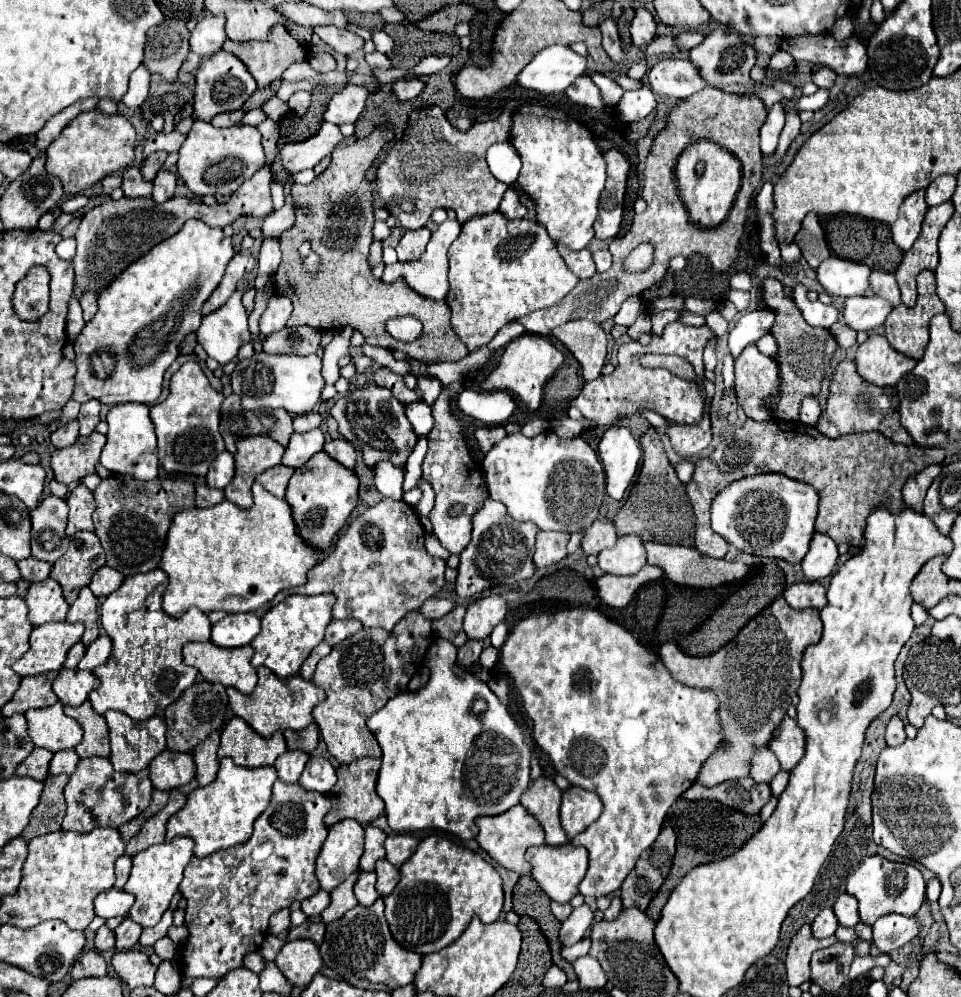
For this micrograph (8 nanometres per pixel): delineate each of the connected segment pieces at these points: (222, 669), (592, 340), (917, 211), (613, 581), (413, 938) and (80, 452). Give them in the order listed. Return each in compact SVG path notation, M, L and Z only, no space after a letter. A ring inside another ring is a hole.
M211 640L189 642L183 646L183 662L195 666L207 682L233 686L251 694L257 684L257 670L251 666L253 648L217 648Z
M573 320L557 326L551 334L559 338L579 360L585 374L583 378L587 382L601 376L601 368L605 366L607 356L607 336L597 322Z
M917 190L903 200L901 210L899 210L899 218L891 226L893 242L901 250L909 250L913 246L913 242L917 240L917 236L921 232L923 218L925 218L925 212L927 212L925 190Z
M645 564L637 574L633 576L615 576L615 574L603 574L599 578L595 578L595 586L597 586L597 594L599 598L611 606L611 608L625 608L633 594L637 592L639 586L643 586L645 582L657 580L663 576L663 570L651 564Z
M445 836L423 838L415 854L399 870L399 884L383 898L385 916L395 942L411 952L425 956L453 944L473 916L479 916L485 924L501 916L503 882L497 870L477 852Z
M93 432L89 436L79 436L69 448L59 448L53 452L53 472L55 480L73 486L87 474L95 474L95 464L105 446L105 436Z

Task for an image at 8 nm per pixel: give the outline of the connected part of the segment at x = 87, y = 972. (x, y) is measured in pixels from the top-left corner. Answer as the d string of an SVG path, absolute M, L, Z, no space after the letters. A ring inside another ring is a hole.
M91 950L91 952L83 952L77 960L75 966L71 970L73 980L79 978L87 978L87 976L105 976L107 974L107 962L103 958L103 954Z

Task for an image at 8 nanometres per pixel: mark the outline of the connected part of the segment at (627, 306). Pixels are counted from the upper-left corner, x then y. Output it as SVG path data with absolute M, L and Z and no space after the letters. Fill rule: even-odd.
M631 298L631 300L625 300L621 310L615 314L615 324L623 324L623 326L631 326L637 316L643 312L643 306L641 306L641 300L639 298Z

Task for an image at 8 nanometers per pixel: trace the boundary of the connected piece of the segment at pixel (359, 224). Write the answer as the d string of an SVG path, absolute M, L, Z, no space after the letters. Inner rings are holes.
M389 126L375 128L367 138L355 140L349 146L337 148L331 154L331 164L323 174L319 174L311 184L293 184L291 196L297 204L297 220L293 228L281 234L279 244L283 252L283 262L275 272L277 292L281 296L289 296L293 302L291 318L287 320L289 328L297 328L301 324L309 324L323 332L337 330L343 326L357 328L367 344L383 346L387 350L401 350L417 360L427 362L449 362L461 360L467 356L465 344L457 338L451 328L451 308L445 300L427 300L413 292L409 286L395 282L383 284L373 278L371 268L367 264L369 246L373 242L371 230L375 222L375 206L373 206L373 186L367 180L367 170L373 166L373 160L393 138ZM303 242L311 242L311 248L321 258L321 270L313 276L301 268L299 246ZM413 314L423 324L423 334L407 344L397 342L387 330L385 320L391 316L407 316Z

